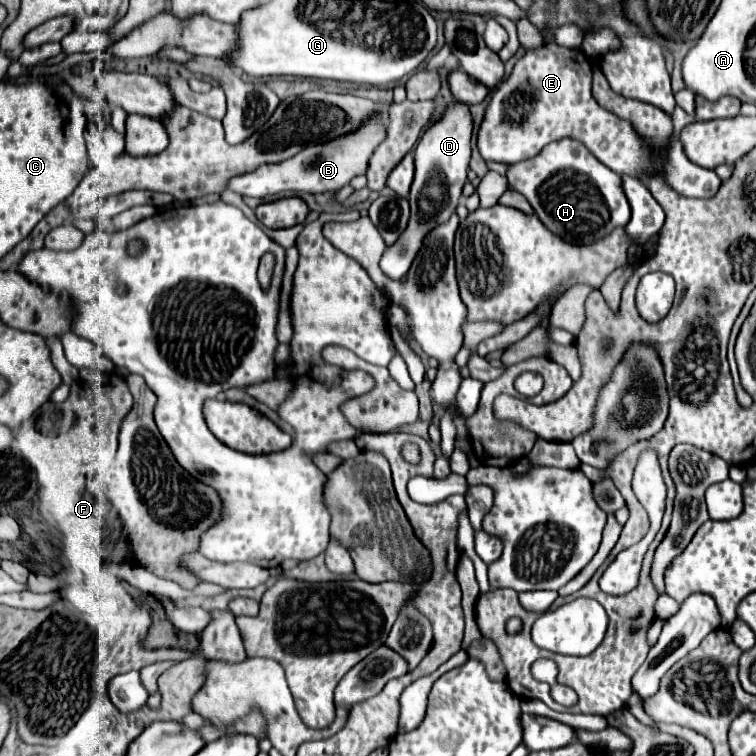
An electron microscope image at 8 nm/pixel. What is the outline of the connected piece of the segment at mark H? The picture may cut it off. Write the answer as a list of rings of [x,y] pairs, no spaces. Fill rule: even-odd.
[[[560,139],[534,159],[508,167],[508,183],[522,193],[538,219],[570,245],[592,245],[630,221],[630,205],[618,173],[602,165],[582,143]]]

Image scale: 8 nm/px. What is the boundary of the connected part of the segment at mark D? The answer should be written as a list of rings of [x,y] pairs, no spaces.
[[[454,103],[446,109],[444,117],[434,123],[418,141],[416,145],[416,175],[414,183],[410,187],[410,221],[400,239],[394,245],[388,245],[382,259],[380,269],[392,277],[400,279],[406,275],[408,267],[412,265],[416,253],[422,247],[424,237],[428,231],[432,231],[436,225],[442,225],[448,221],[448,217],[456,211],[458,199],[462,195],[462,185],[466,181],[468,163],[470,163],[470,137],[472,137],[472,117],[466,105]]]

